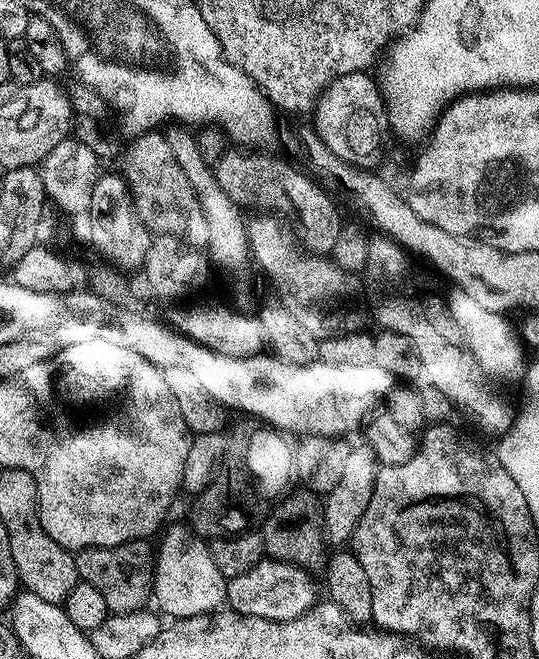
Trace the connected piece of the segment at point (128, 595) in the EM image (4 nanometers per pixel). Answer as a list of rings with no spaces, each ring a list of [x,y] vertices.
[[[131,540],[109,548],[81,548],[75,553],[76,575],[83,583],[94,586],[106,601],[109,613],[139,612],[153,595],[154,548],[148,540]]]

